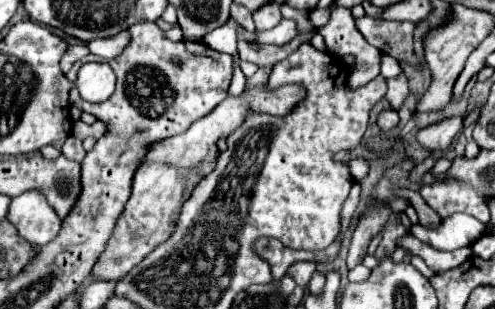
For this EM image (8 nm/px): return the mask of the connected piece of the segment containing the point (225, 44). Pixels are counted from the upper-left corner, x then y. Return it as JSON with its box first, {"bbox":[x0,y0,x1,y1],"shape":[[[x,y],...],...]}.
{"bbox":[204,18,238,56],"shape":[[[230,18],[228,24],[212,30],[210,34],[206,34],[204,38],[204,44],[208,44],[210,48],[218,50],[218,52],[226,52],[230,56],[236,56],[238,50],[236,50],[236,22]]]}

